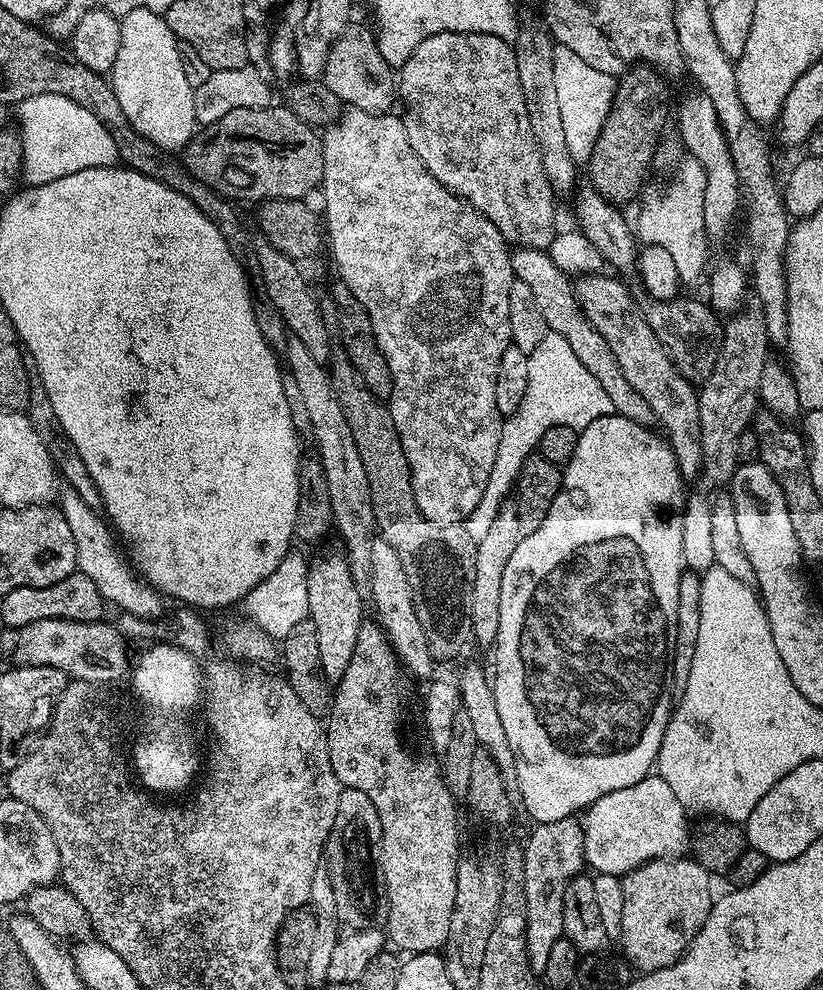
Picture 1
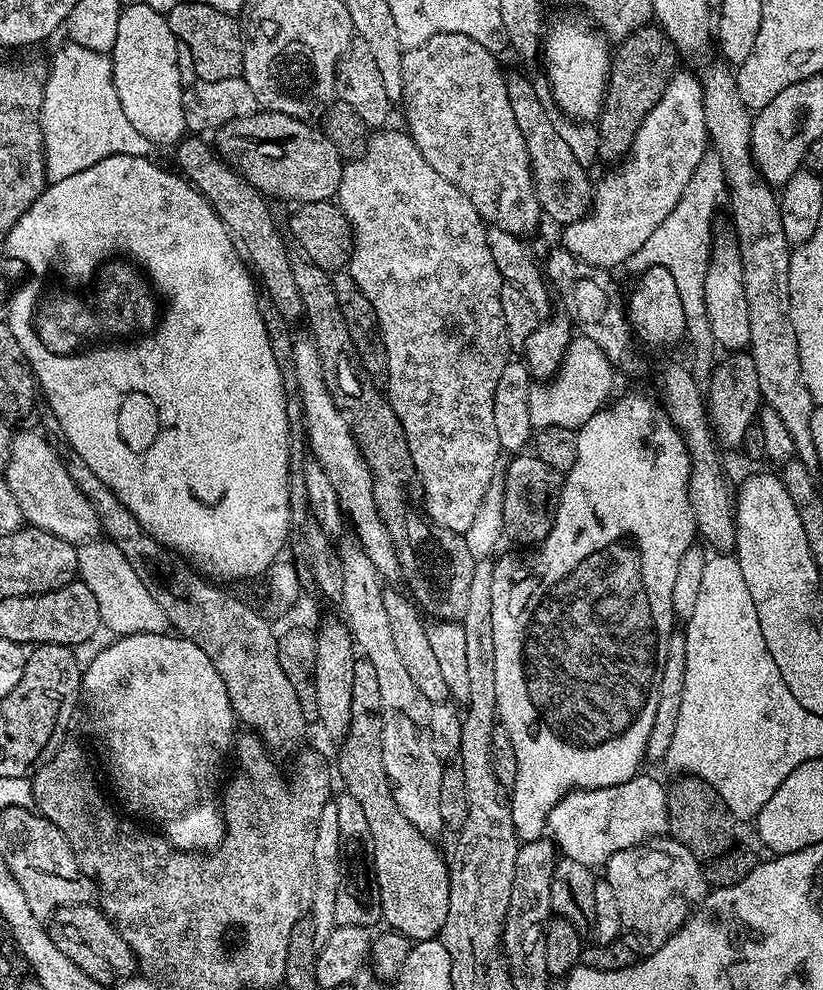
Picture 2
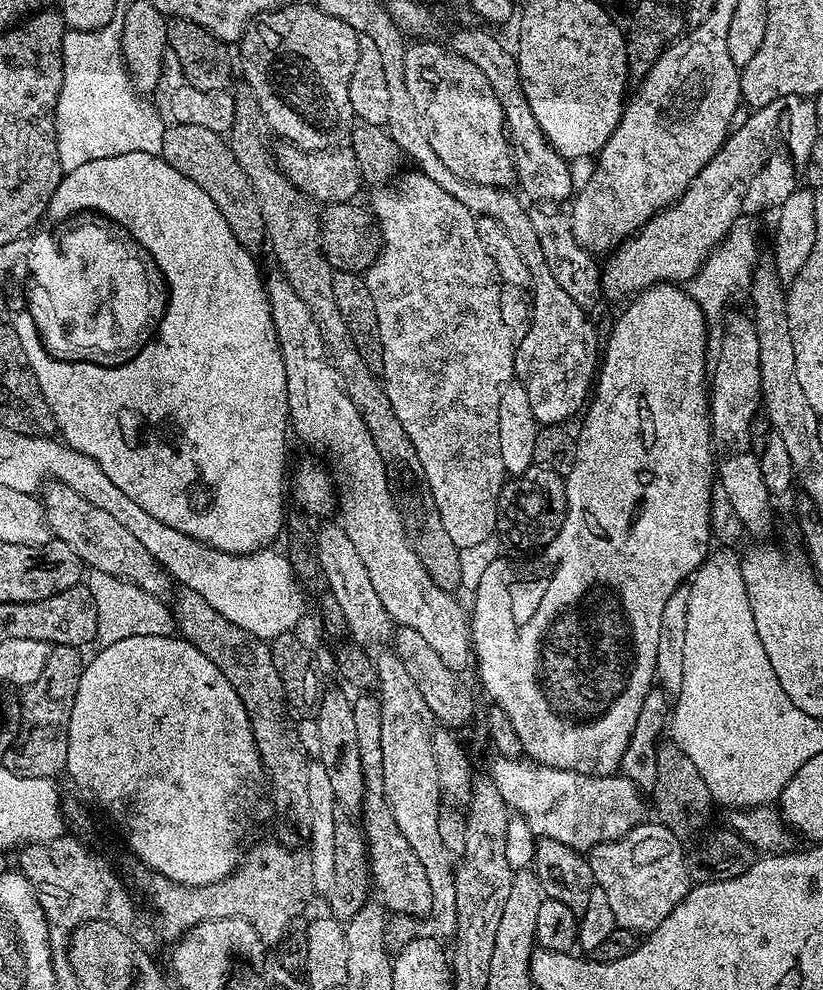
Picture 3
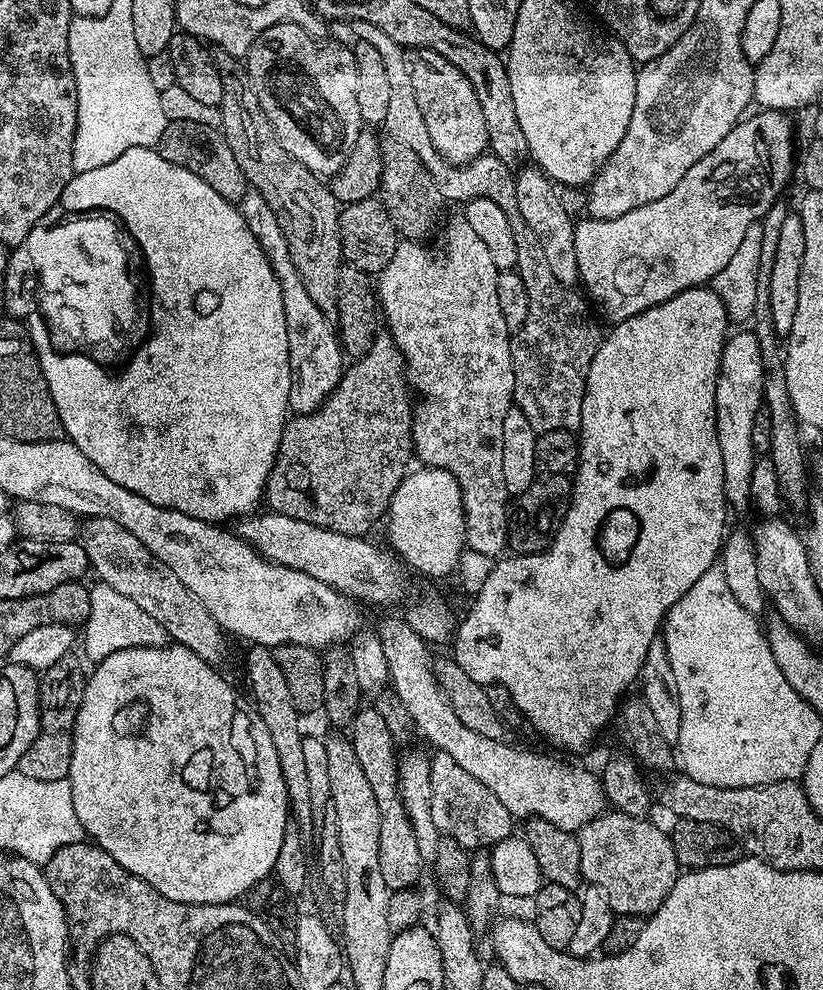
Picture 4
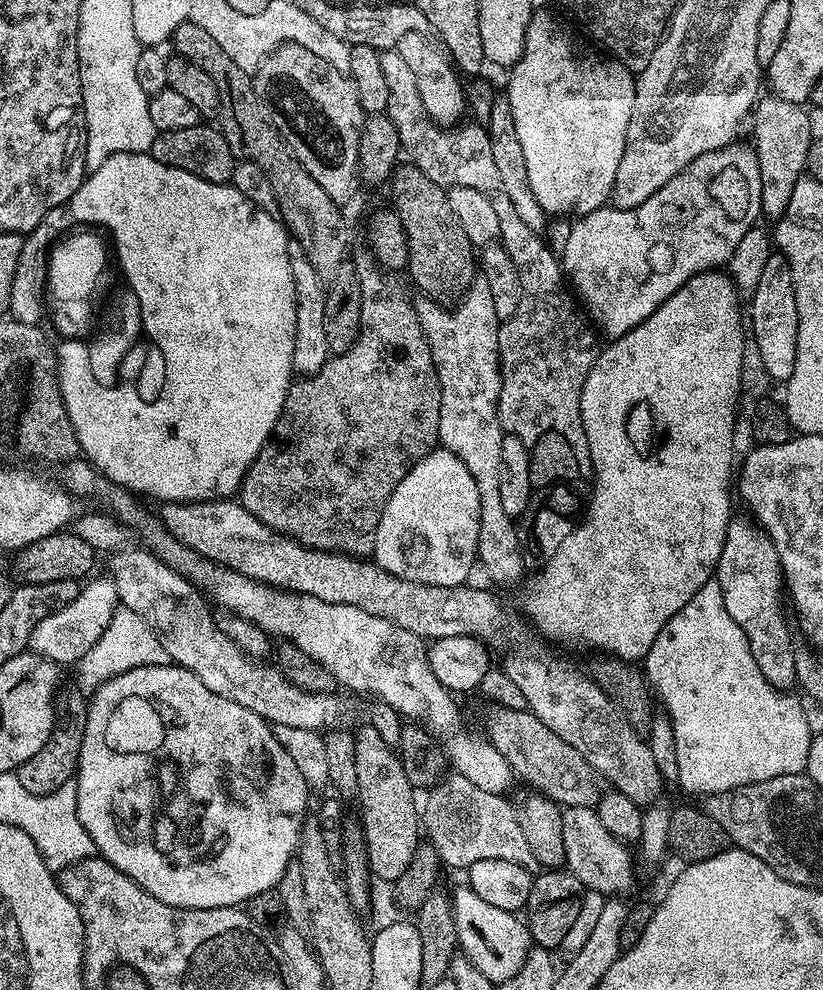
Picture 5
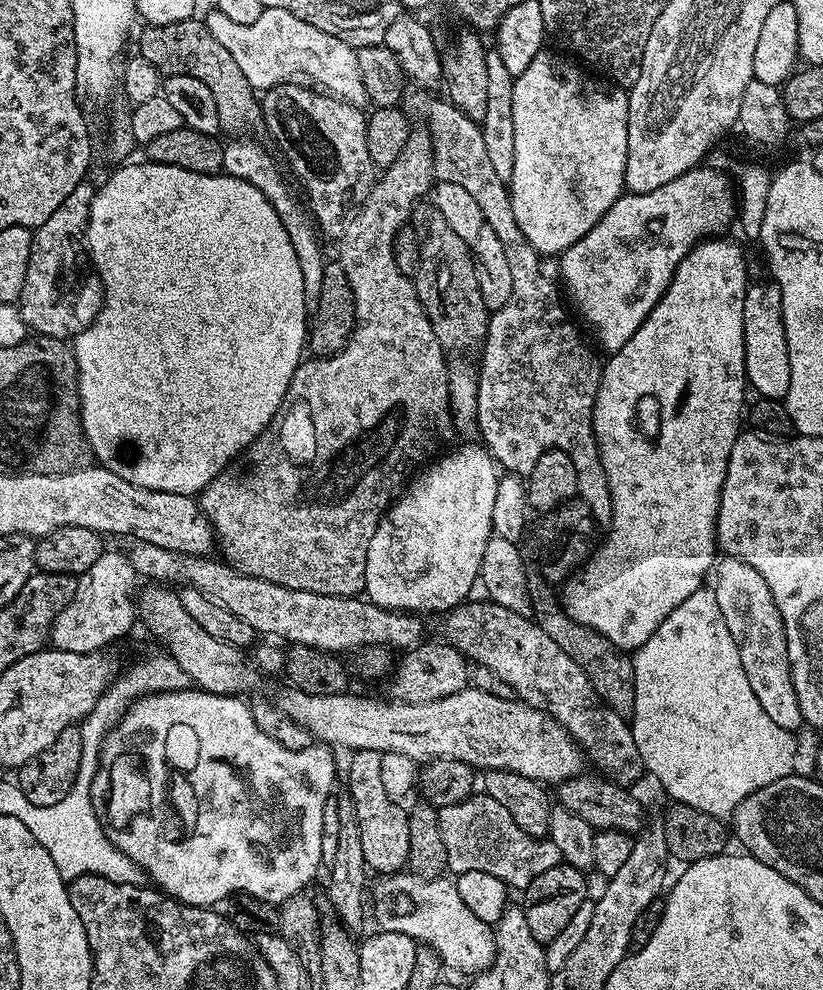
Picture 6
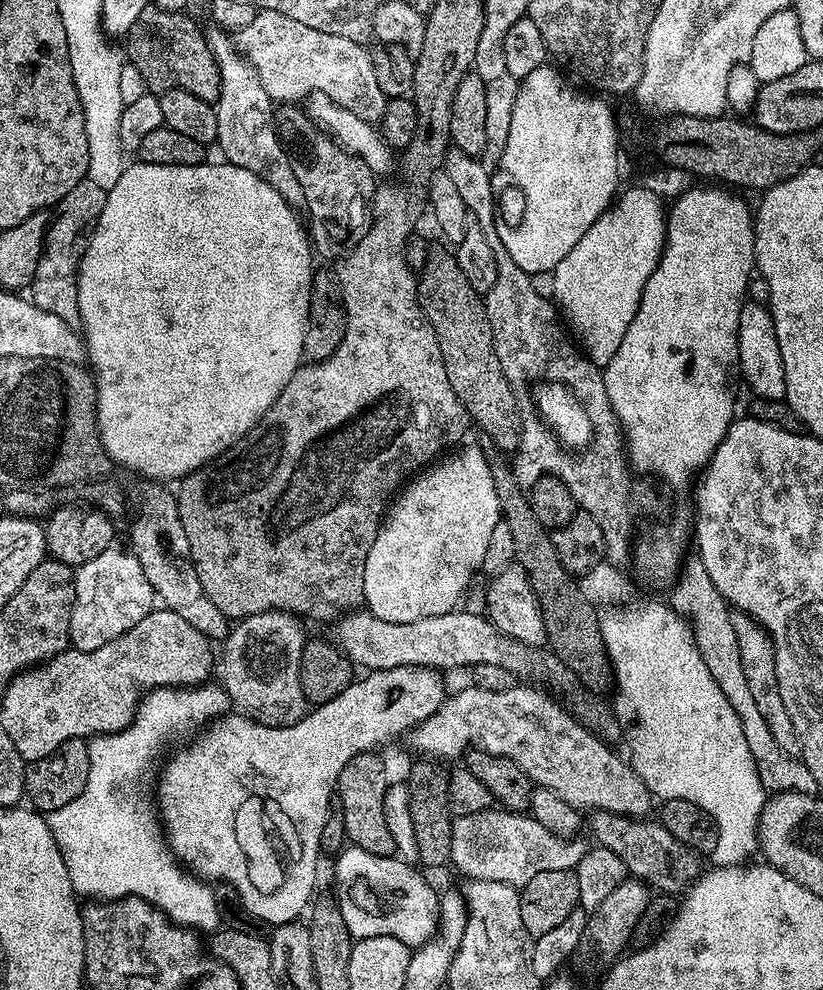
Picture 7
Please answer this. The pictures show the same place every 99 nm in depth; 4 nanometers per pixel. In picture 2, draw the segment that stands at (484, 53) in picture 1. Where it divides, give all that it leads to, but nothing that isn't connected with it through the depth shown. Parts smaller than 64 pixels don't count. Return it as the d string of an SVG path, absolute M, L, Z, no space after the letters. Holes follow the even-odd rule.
M434 34L416 48L409 48L402 58L402 82L404 83L404 116L408 119L406 131L418 146L422 158L446 178L470 202L483 218L485 225L501 228L521 238L528 235L542 221L540 203L532 181L532 167L526 150L526 138L518 130L514 110L510 110L510 94L506 72L500 69L497 57L482 42L466 38L466 34Z

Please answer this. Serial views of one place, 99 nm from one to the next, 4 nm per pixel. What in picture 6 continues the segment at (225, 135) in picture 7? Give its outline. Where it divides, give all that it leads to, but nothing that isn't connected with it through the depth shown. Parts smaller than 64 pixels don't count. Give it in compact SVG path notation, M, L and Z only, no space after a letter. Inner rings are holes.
M232 140L224 144L223 175L242 178L242 182L250 182L250 186L255 186L268 199L270 206L274 206L274 211L277 212L278 219L282 221L286 235L290 237L290 243L294 246L294 255L298 257L298 266L302 266L302 286L306 298L310 302L314 302L322 290L322 278L326 263L324 252L320 249L322 238L307 203L296 197L297 189L295 187L292 189L288 185L289 177L286 175L285 169L281 168L276 165L275 158L256 140Z

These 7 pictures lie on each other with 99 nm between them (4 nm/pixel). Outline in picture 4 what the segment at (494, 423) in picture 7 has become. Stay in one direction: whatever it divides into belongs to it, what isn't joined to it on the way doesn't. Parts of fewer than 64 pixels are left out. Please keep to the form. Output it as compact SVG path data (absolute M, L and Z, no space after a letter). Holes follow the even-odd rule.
M384 138L379 141L378 151L380 154L380 187L378 199L384 205L386 214L394 222L397 233L405 240L423 241L424 236L432 232L436 219L440 216L440 207L446 204L444 195L438 190L434 178L422 166L422 158L402 146L402 142L391 138Z

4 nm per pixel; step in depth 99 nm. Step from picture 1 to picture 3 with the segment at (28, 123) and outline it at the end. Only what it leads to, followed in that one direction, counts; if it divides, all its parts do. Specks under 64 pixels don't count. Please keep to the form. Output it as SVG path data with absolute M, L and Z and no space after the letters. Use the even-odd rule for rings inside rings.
M117 14L98 30L68 30L62 38L64 77L56 107L56 141L61 173L78 170L78 166L86 166L86 162L94 162L98 158L114 158L118 154L145 152L151 156L160 155L166 120L144 101L147 99L132 85L132 78L128 74L128 67L124 64L124 55L120 49L123 25L123 15Z

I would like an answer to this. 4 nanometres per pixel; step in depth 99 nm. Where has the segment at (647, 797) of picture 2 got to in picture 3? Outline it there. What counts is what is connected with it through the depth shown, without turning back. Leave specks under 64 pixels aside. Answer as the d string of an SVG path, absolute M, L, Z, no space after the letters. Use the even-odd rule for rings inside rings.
M497 755L492 764L492 772L490 772L490 779L498 786L498 794L502 794L502 798L507 802L509 809L514 810L515 815L522 817L530 826L530 830L537 836L549 836L558 842L566 842L566 846L571 848L579 848L581 850L591 850L597 844L604 844L607 840L617 840L622 838L630 830L634 830L640 824L645 823L646 816L644 816L644 804L646 808L646 800L642 797L641 789L637 788L636 783L628 780L622 774L613 774L610 776L591 776L590 774L582 774L581 772L571 772L570 770L562 770L561 768L551 768L545 764L537 764L535 760L527 758L506 758L505 756Z

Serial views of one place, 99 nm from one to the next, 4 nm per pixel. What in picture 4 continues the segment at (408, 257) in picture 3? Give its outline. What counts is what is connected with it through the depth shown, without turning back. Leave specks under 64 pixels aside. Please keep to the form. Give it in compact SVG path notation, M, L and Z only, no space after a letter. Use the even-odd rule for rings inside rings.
M456 214L456 217L445 226L444 233L440 236L440 252L435 252L426 245L427 243L424 242L401 239L394 250L394 256L390 258L390 262L386 262L386 266L378 274L374 291L378 297L378 308L382 313L383 323L384 320L388 323L386 331L404 356L404 371L413 393L418 397L412 414L412 447L415 459L417 461L420 459L419 463L429 468L448 471L457 480L464 507L464 543L471 551L496 558L503 553L500 551L508 548L510 497L506 490L506 482L502 479L502 418L506 418L508 411L514 407L512 336L506 326L506 318L502 318L502 310L498 307L498 286L496 285L498 270L494 266L494 261L490 259L490 253L486 251L482 238L478 238L478 233L470 227L470 222L464 220L463 215Z

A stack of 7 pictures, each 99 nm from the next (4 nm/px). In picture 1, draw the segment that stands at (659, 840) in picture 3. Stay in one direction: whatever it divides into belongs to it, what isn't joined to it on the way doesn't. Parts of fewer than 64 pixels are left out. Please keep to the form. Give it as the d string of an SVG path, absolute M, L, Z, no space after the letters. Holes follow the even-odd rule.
M688 859L651 860L625 872L622 877L622 934L618 938L618 944L624 947L623 955L632 963L637 973L657 972L678 962L710 914L714 903L711 892L713 877L699 859Z

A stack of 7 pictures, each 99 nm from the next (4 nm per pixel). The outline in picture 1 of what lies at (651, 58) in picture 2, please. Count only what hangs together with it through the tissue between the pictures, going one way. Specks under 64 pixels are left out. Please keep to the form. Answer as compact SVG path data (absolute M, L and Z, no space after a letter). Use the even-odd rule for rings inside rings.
M641 62L619 77L610 114L606 114L606 122L602 122L594 150L586 161L587 183L602 194L602 198L617 206L625 206L639 194L656 152L656 139L664 123L670 120L668 88L656 71L655 67Z

